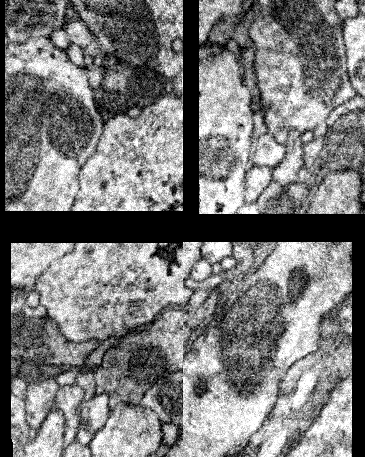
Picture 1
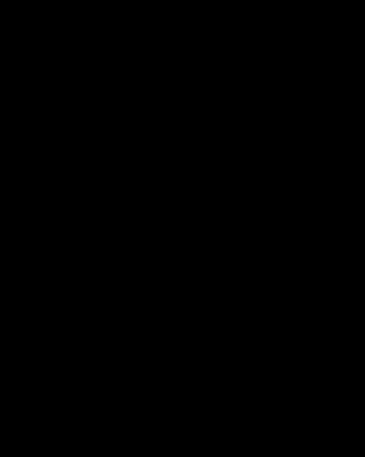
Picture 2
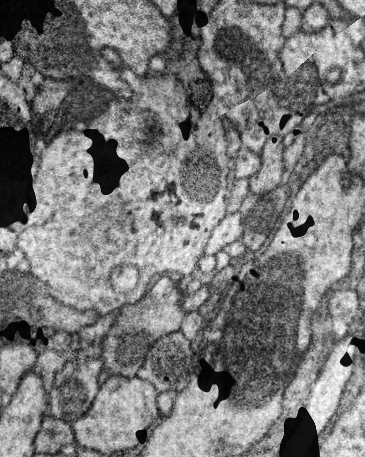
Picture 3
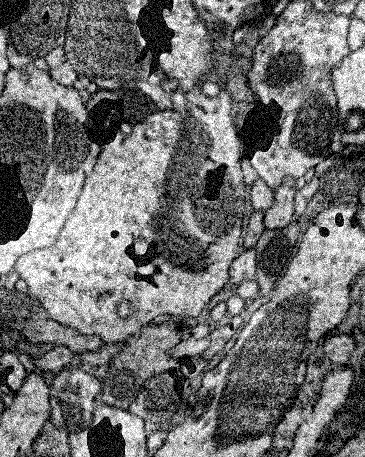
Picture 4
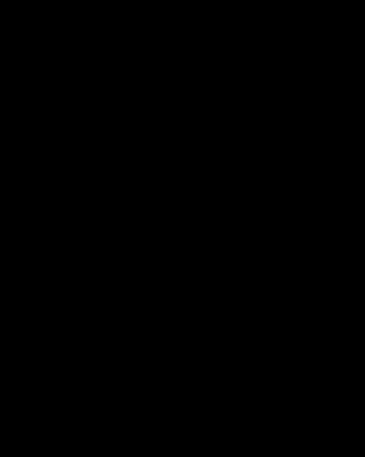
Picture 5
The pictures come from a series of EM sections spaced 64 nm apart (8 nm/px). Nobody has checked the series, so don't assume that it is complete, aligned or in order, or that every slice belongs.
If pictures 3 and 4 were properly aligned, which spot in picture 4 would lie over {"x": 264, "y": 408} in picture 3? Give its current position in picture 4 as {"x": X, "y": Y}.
{"x": 257, "y": 439}

